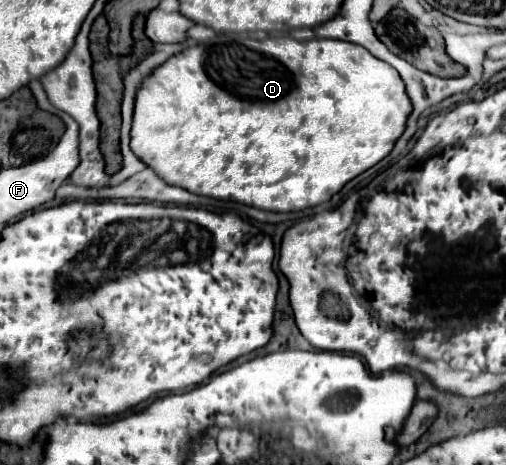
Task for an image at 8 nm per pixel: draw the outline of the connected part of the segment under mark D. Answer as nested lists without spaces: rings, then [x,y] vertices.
[[[217,33],[211,41],[199,43],[201,47],[189,47],[183,53],[171,57],[165,65],[161,65],[151,77],[145,79],[141,91],[137,93],[135,103],[135,119],[131,129],[131,149],[133,153],[143,159],[159,177],[163,177],[169,185],[177,185],[187,189],[189,193],[211,197],[211,199],[223,199],[223,201],[235,201],[243,203],[255,209],[263,211],[303,211],[307,207],[321,205],[329,201],[335,193],[339,193],[345,183],[361,175],[363,171],[377,165],[381,159],[385,159],[397,139],[407,129],[407,119],[413,113],[411,99],[407,97],[407,87],[403,85],[403,79],[399,77],[397,69],[391,69],[385,61],[379,61],[367,49],[355,43],[337,41],[337,39],[311,39],[311,41],[297,41],[289,35],[283,37],[267,37],[263,41],[255,41],[249,37],[239,37],[235,33]]]

